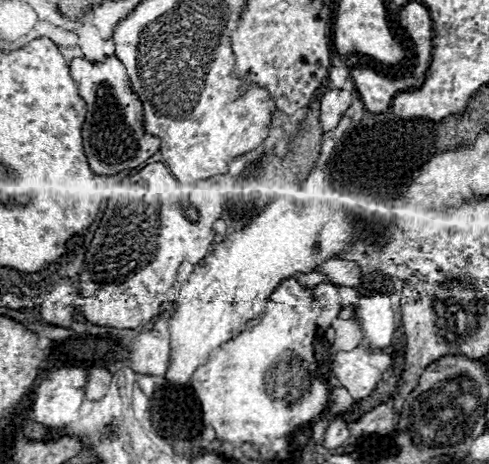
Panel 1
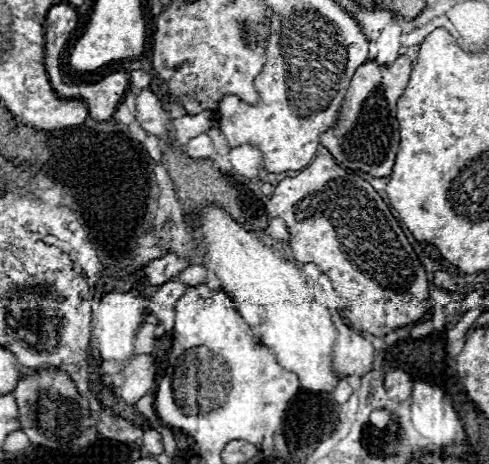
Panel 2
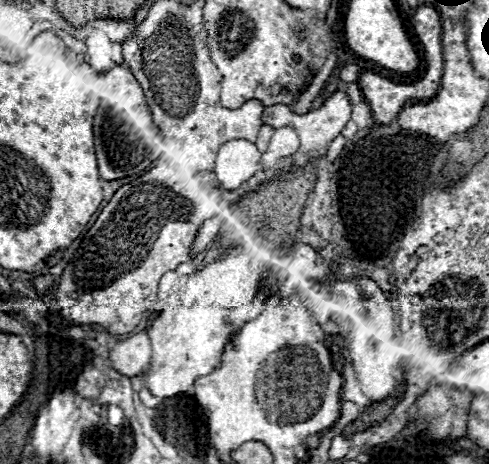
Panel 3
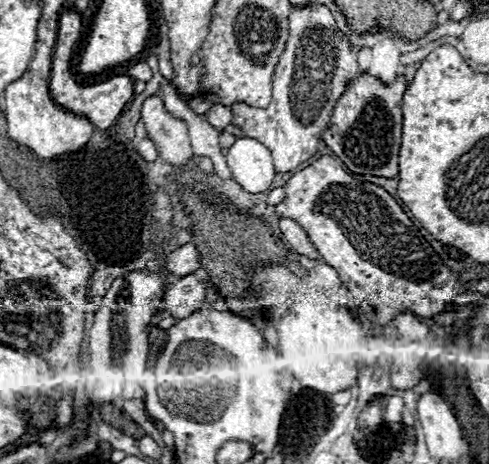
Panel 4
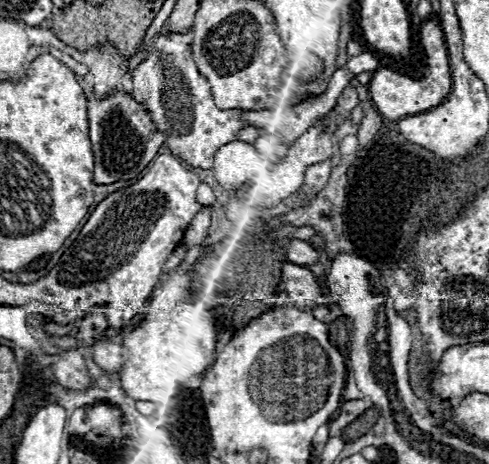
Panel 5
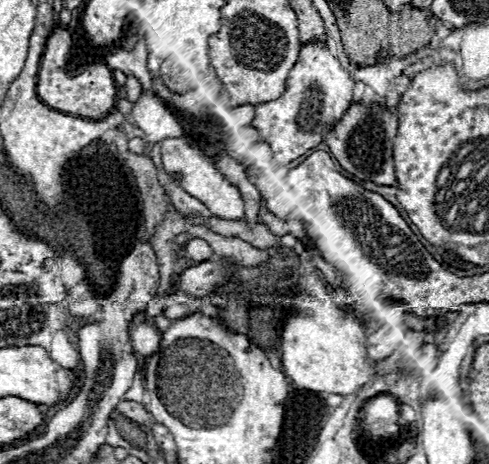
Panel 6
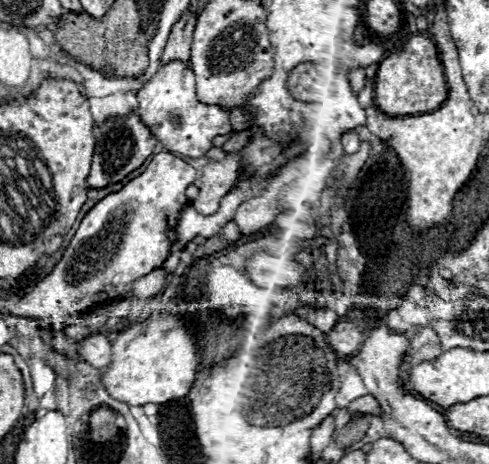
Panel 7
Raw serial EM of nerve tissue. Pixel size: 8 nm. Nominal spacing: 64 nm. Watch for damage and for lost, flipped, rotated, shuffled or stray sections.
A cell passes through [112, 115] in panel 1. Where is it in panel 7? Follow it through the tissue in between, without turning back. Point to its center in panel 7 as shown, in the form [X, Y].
[122, 144]

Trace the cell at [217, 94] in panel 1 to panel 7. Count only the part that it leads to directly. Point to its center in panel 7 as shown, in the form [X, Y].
[168, 103]

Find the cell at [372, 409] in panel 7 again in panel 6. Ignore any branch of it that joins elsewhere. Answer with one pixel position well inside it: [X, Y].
[134, 411]

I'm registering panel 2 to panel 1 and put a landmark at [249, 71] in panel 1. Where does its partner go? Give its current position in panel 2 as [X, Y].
[238, 72]

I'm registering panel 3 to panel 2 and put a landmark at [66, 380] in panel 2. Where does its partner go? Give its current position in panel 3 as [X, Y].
[426, 381]

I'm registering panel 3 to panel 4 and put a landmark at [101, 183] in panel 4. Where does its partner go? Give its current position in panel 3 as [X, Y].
[383, 178]

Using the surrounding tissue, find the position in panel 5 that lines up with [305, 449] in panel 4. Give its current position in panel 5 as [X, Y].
[184, 446]

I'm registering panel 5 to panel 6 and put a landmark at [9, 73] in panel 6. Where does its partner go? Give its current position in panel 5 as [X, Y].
[479, 71]

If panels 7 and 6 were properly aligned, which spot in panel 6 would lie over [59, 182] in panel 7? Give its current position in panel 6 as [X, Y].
[425, 182]

